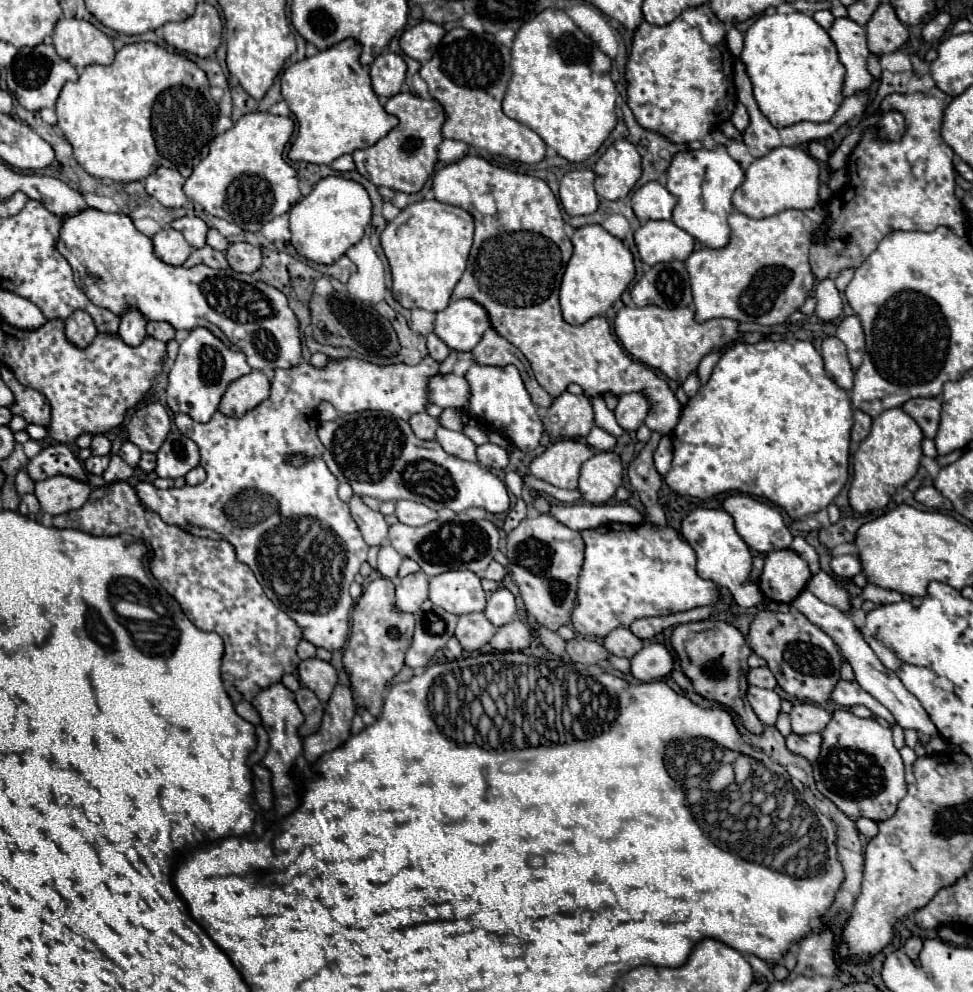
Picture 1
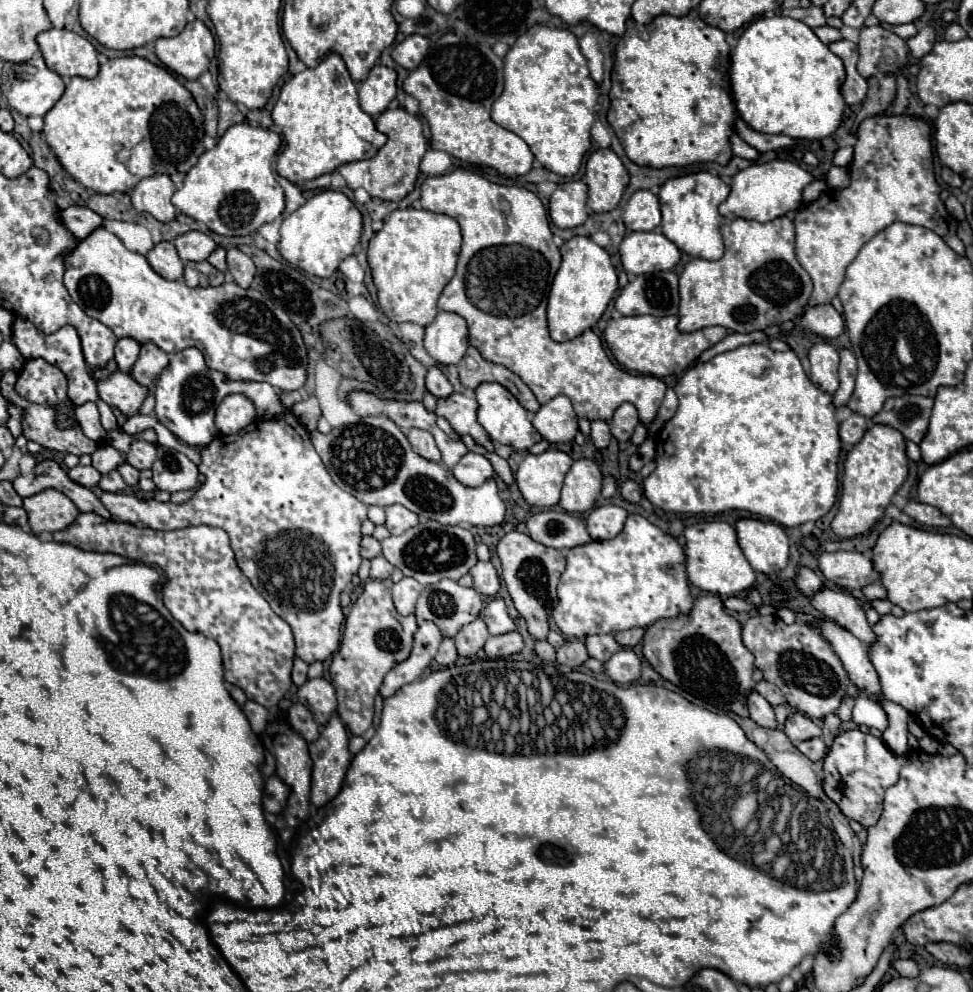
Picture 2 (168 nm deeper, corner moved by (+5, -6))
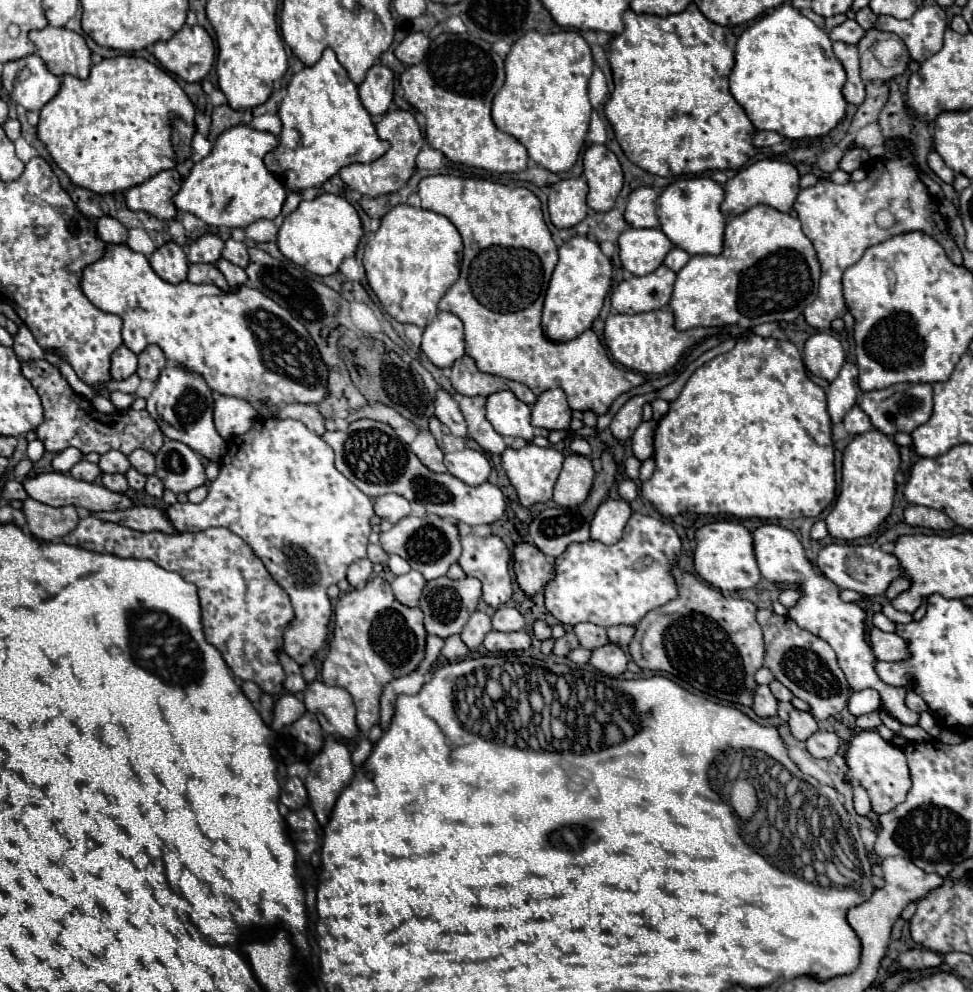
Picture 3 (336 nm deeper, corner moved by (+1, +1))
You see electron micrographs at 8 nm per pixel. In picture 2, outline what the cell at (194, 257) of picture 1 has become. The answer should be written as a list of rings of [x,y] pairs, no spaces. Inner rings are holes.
[[[207,261],[203,263],[185,263],[185,283],[189,287],[207,287],[207,285],[221,285],[225,281],[225,275],[217,271]]]

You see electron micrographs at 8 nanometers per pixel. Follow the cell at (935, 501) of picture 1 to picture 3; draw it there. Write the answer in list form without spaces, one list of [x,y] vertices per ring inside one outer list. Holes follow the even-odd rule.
[[[915,504],[905,508],[905,522],[911,526],[923,526],[931,530],[951,530],[955,526],[955,522],[947,518],[947,514],[943,514],[941,510],[933,510],[927,506],[915,506]]]

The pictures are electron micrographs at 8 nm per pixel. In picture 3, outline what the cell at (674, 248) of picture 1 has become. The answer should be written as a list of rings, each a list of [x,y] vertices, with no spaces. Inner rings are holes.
[[[629,228],[619,236],[621,264],[637,276],[657,270],[671,248],[671,240],[659,228]]]

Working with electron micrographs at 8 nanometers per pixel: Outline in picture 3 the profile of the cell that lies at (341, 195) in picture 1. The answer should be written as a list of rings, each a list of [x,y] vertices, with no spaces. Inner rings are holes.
[[[321,194],[313,200],[303,200],[299,208],[285,218],[277,234],[277,246],[281,254],[291,262],[303,266],[313,274],[329,276],[339,270],[345,258],[355,254],[361,236],[363,228],[355,206],[343,196]]]

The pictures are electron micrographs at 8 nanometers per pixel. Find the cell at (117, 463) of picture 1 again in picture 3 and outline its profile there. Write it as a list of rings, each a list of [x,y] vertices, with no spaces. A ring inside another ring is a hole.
[[[103,474],[103,486],[113,492],[125,492],[129,488],[125,474]]]

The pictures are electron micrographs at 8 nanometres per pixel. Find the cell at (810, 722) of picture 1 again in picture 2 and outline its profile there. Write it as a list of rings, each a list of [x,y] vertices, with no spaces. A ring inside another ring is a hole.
[[[791,713],[785,721],[785,735],[791,741],[807,741],[813,737],[821,737],[821,727],[803,713]]]

